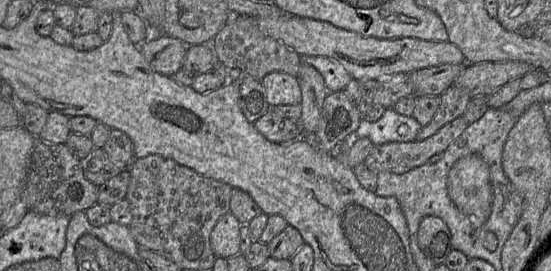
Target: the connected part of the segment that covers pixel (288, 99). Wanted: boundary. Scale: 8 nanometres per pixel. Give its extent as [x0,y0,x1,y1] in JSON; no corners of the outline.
[261,72,302,107]

